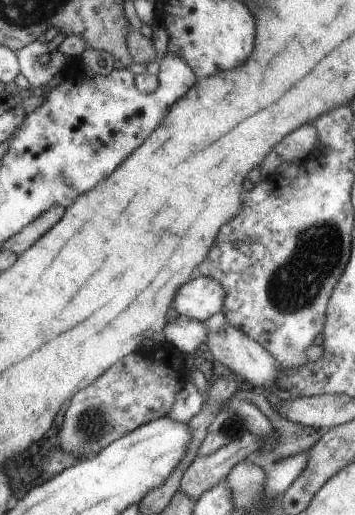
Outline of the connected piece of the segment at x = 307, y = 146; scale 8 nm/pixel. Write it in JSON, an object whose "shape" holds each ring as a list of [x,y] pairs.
{"shape":[[[302,125],[294,133],[286,135],[274,151],[278,153],[278,159],[281,161],[298,163],[304,160],[306,156],[315,152],[317,145],[317,131],[313,125]]]}

